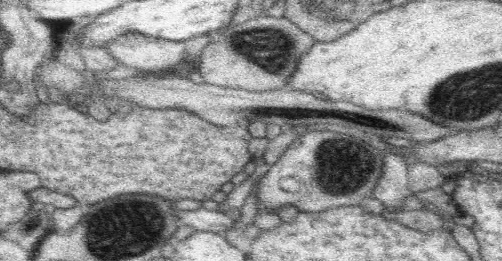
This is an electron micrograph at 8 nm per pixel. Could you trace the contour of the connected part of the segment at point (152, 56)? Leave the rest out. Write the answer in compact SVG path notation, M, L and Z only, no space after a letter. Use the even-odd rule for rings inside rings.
M126 32L103 48L118 63L138 71L163 71L186 57L186 43Z

